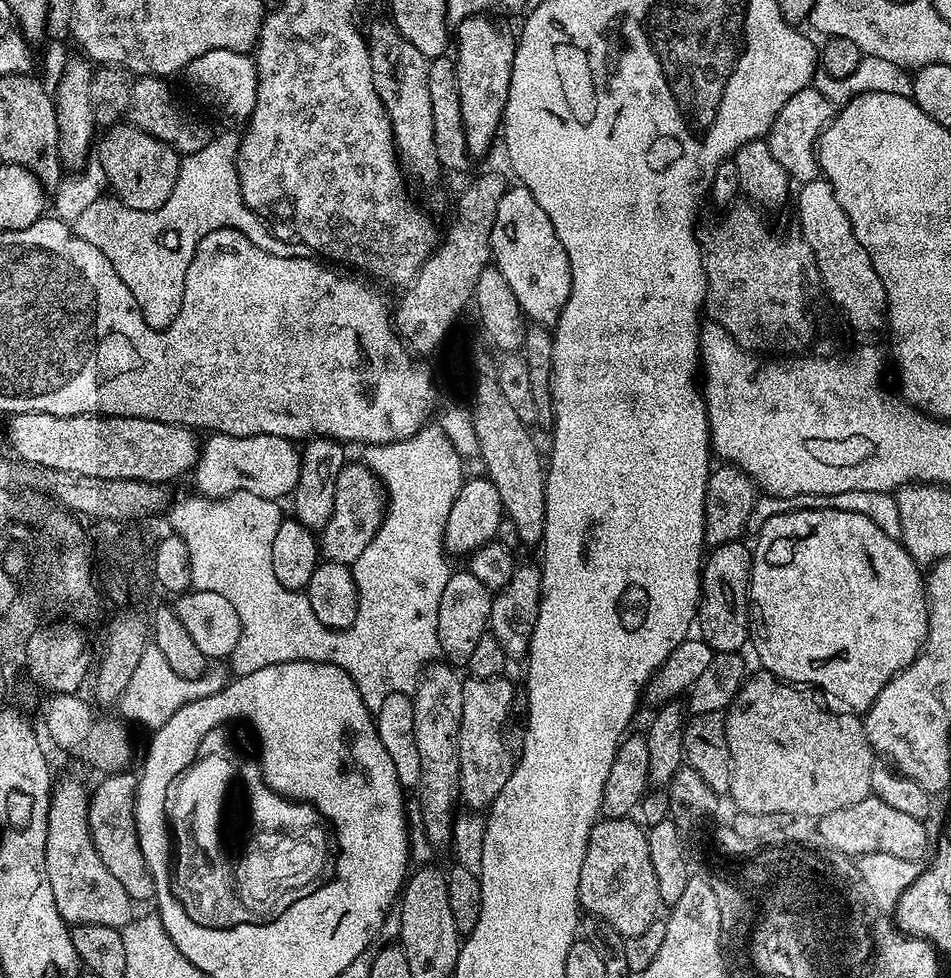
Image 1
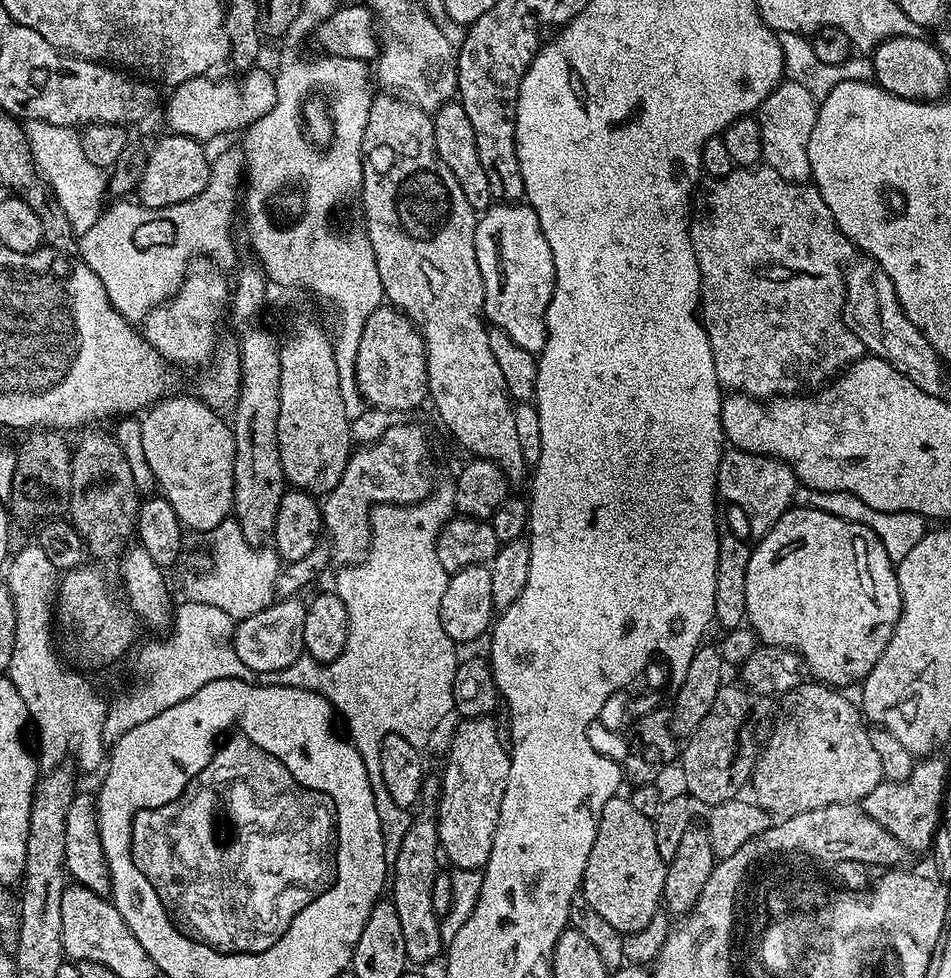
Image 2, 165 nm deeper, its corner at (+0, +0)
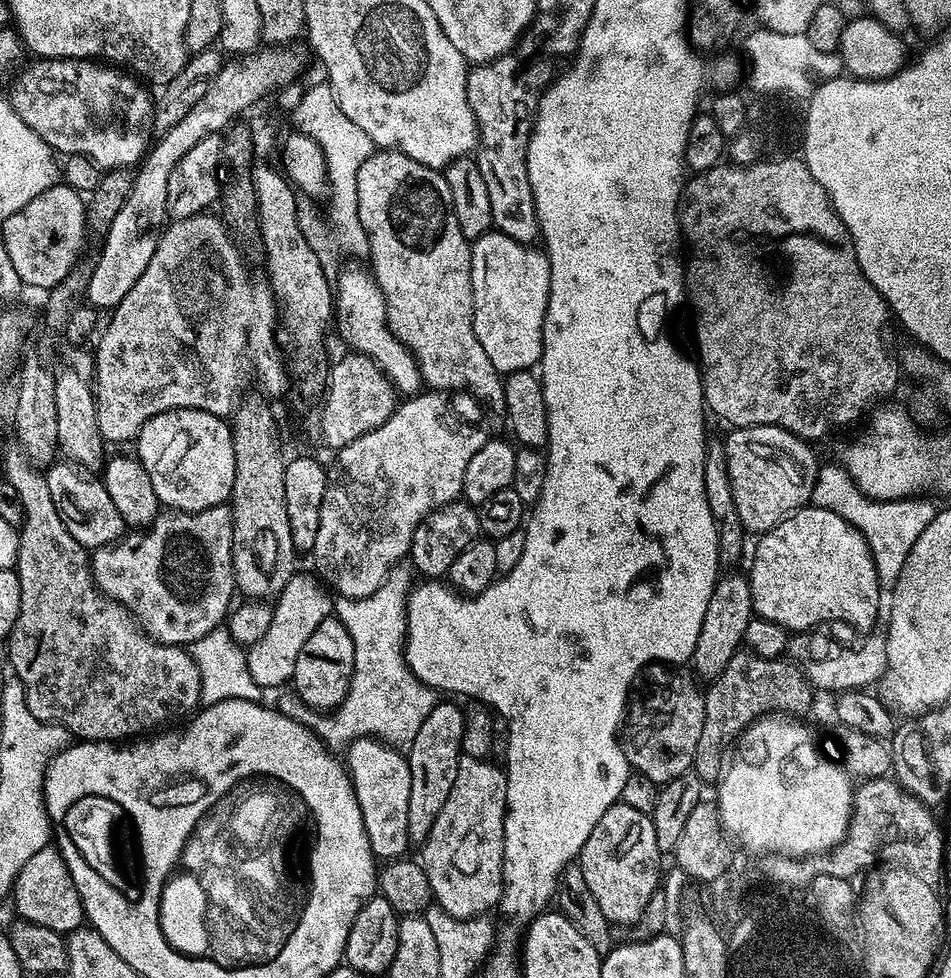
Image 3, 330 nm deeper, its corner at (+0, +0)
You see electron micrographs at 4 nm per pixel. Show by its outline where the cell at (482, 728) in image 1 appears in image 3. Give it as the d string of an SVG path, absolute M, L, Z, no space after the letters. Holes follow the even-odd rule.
M461 755L450 798L438 810L434 826L419 849L418 861L430 882L432 899L454 918L482 916L499 905L504 893L505 769L491 759Z

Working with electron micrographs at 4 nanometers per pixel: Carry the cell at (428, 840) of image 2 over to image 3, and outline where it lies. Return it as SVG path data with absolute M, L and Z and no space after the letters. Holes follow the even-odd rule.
M438 702L430 714L426 714L426 722L422 722L418 734L414 734L411 744L407 745L406 755L410 766L410 818L408 819L408 838L413 845L423 845L430 834L430 826L434 826L434 818L438 818L438 810L450 798L450 789L454 787L454 778L458 778L458 766L462 755L462 738L465 709L456 704Z

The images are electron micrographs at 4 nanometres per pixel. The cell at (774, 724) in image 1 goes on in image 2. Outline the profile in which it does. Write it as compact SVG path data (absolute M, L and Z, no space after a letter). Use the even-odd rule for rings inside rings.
M801 682L798 687L779 697L780 709L776 712L772 733L755 757L750 781L750 792L752 788L751 795L755 803L771 812L773 817L802 814L806 810L818 810L822 806L863 802L866 794L874 790L874 786L884 783L882 762L870 742L861 709L853 701L852 705L840 692L843 691L819 682Z

